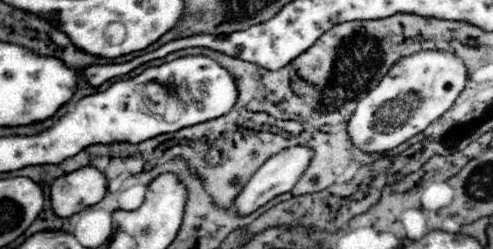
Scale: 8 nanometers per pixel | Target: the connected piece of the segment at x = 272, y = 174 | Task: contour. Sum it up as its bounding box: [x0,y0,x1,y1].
[235,146,313,214]

